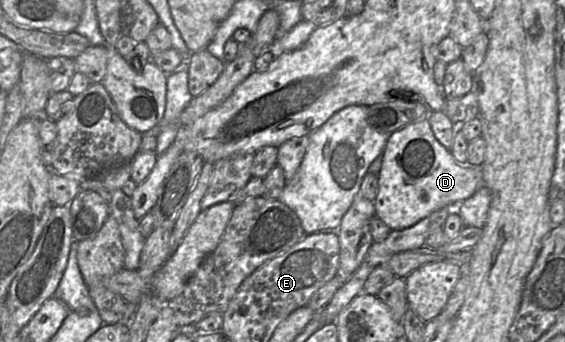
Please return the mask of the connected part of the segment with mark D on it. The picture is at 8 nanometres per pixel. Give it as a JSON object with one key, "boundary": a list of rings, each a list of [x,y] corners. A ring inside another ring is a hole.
{"boundary":[[[428,117],[413,121],[391,133],[382,153],[375,216],[391,230],[413,226],[442,208],[455,208],[483,185],[480,166],[459,164],[434,136]]]}

